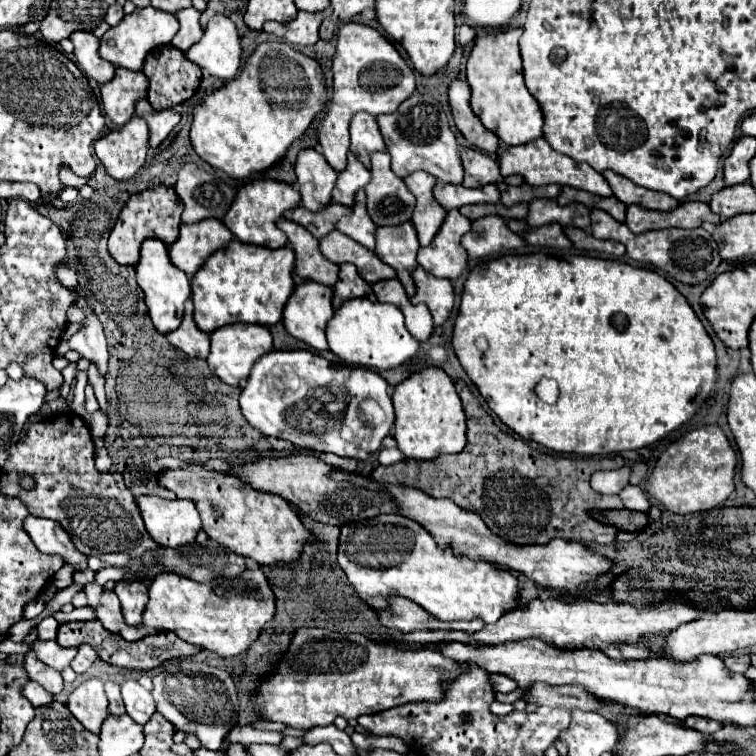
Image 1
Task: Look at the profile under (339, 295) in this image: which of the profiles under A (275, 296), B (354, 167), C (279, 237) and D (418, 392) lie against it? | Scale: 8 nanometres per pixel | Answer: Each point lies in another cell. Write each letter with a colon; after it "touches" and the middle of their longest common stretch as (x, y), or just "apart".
A: apart
B: apart
C: apart
D: apart

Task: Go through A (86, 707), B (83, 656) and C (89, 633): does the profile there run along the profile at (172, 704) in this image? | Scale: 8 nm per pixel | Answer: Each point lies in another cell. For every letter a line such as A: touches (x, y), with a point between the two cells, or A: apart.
A: apart
B: apart
C: touches (183, 657)

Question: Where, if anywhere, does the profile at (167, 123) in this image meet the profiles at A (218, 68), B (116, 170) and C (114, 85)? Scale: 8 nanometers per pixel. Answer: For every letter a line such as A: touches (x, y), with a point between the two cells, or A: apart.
A: apart
B: touches (147, 127)
C: touches (136, 103)

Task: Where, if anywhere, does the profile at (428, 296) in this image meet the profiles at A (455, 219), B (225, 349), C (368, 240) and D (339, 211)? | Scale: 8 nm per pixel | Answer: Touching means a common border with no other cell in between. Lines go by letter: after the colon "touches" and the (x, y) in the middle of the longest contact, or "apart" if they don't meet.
A: touches (433, 274)
B: apart
C: apart
D: apart

